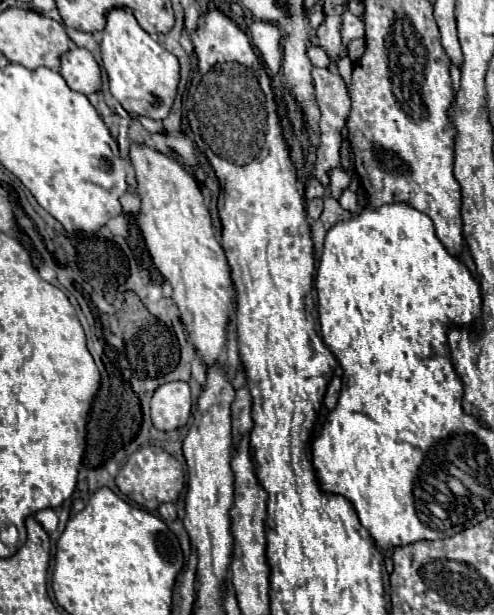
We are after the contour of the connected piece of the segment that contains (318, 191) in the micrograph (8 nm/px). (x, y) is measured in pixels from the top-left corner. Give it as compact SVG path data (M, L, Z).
M309 174L307 186L305 186L305 198L307 198L307 200L323 198L323 194L325 194L325 186L323 186L315 176L311 176L311 174Z

